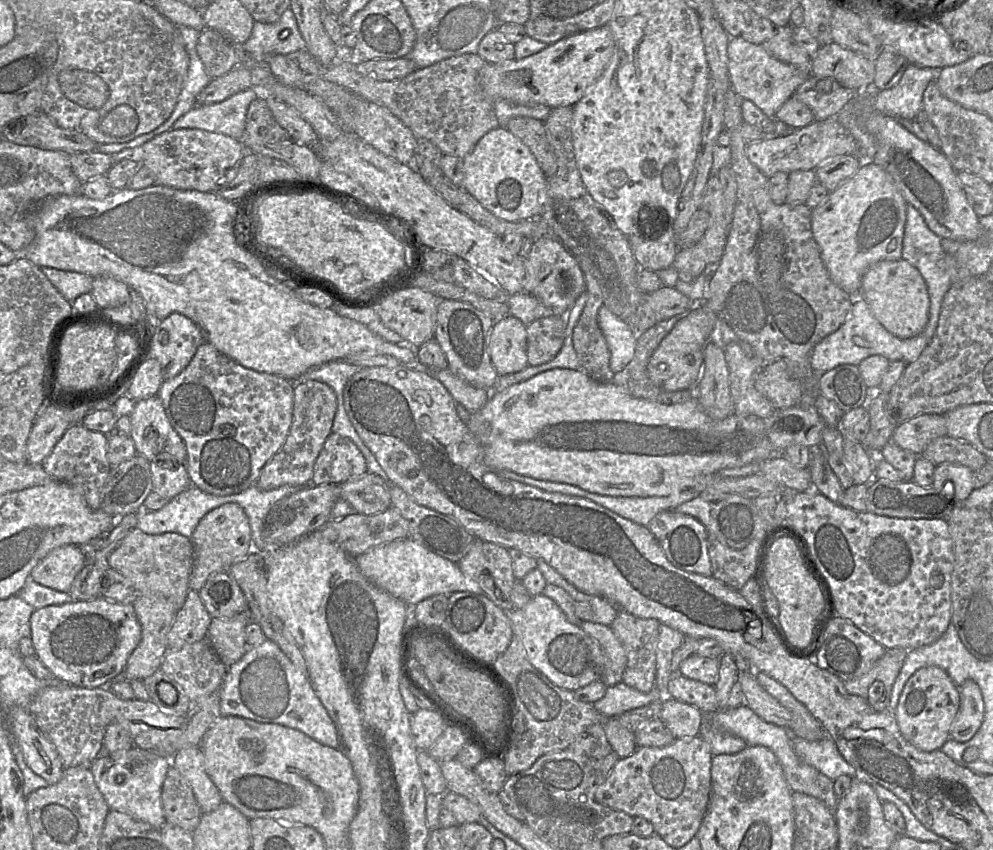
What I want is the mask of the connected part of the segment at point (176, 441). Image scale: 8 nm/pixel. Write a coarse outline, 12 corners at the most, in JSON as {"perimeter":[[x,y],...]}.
{"perimeter":[[158,395],[136,400],[137,454],[167,453],[186,466],[185,443]]}

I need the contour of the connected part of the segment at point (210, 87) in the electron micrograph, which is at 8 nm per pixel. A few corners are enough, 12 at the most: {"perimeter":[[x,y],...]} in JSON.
{"perimeter":[[236,67],[212,79],[196,106],[253,88],[251,70]]}

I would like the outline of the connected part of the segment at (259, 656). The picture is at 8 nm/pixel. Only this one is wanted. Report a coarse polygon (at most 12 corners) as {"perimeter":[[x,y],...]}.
{"perimeter":[[270,640],[227,667],[220,713],[341,748],[334,721]]}

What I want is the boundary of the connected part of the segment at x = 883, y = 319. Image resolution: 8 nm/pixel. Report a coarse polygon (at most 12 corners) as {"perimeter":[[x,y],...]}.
{"perimeter":[[881,260],[858,295],[893,335],[923,332],[930,298],[908,261]]}

